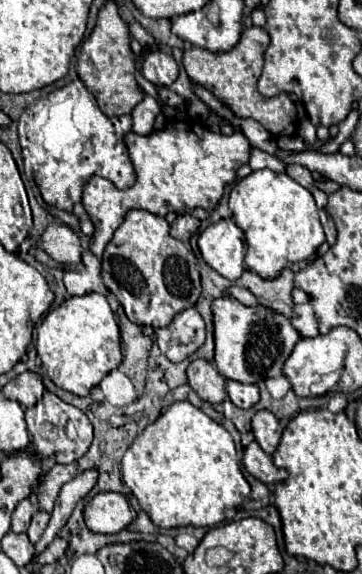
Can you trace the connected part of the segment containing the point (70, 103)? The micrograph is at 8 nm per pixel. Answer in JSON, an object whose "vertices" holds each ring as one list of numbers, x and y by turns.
{"vertices":[[73,80,39,98,19,118,19,144,25,170,31,170,43,200,65,212,73,212,73,206,81,202,83,186,91,176,107,178,119,190,135,184,135,170,123,140,127,132,131,132,131,116,105,116,81,80]]}

